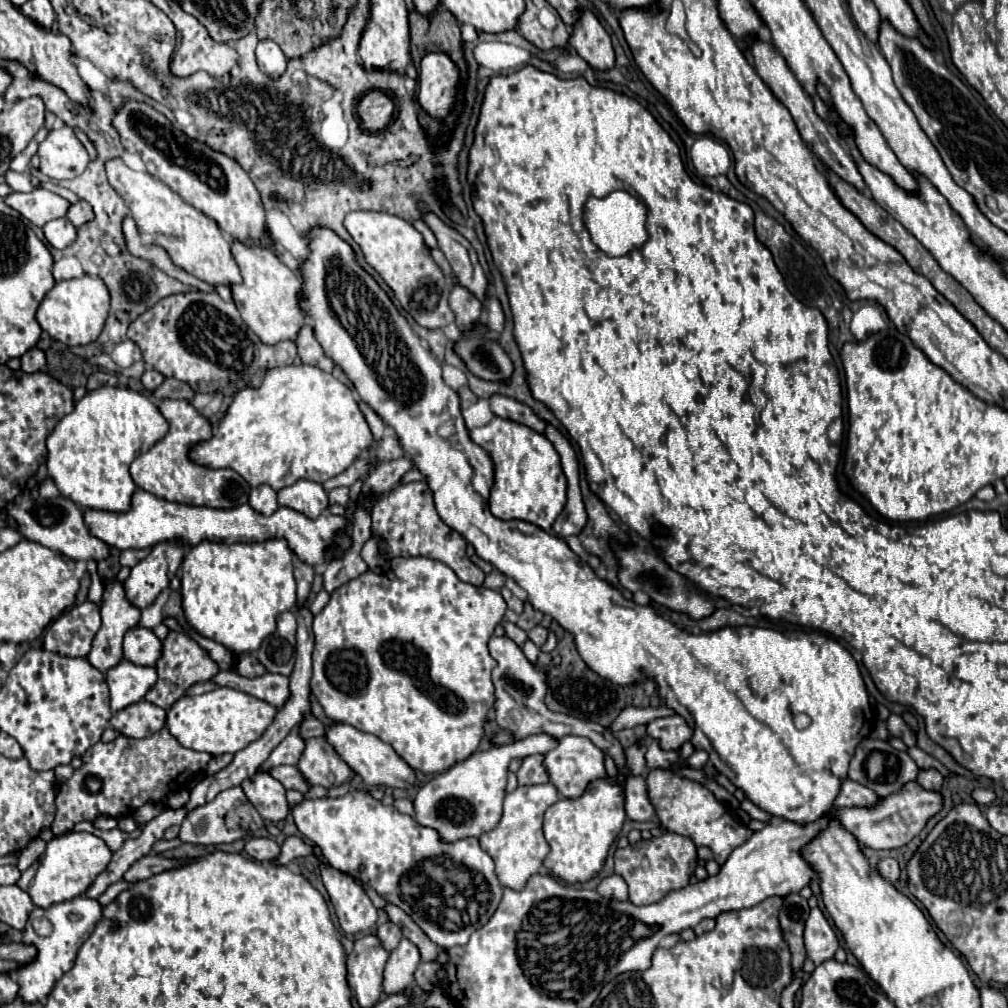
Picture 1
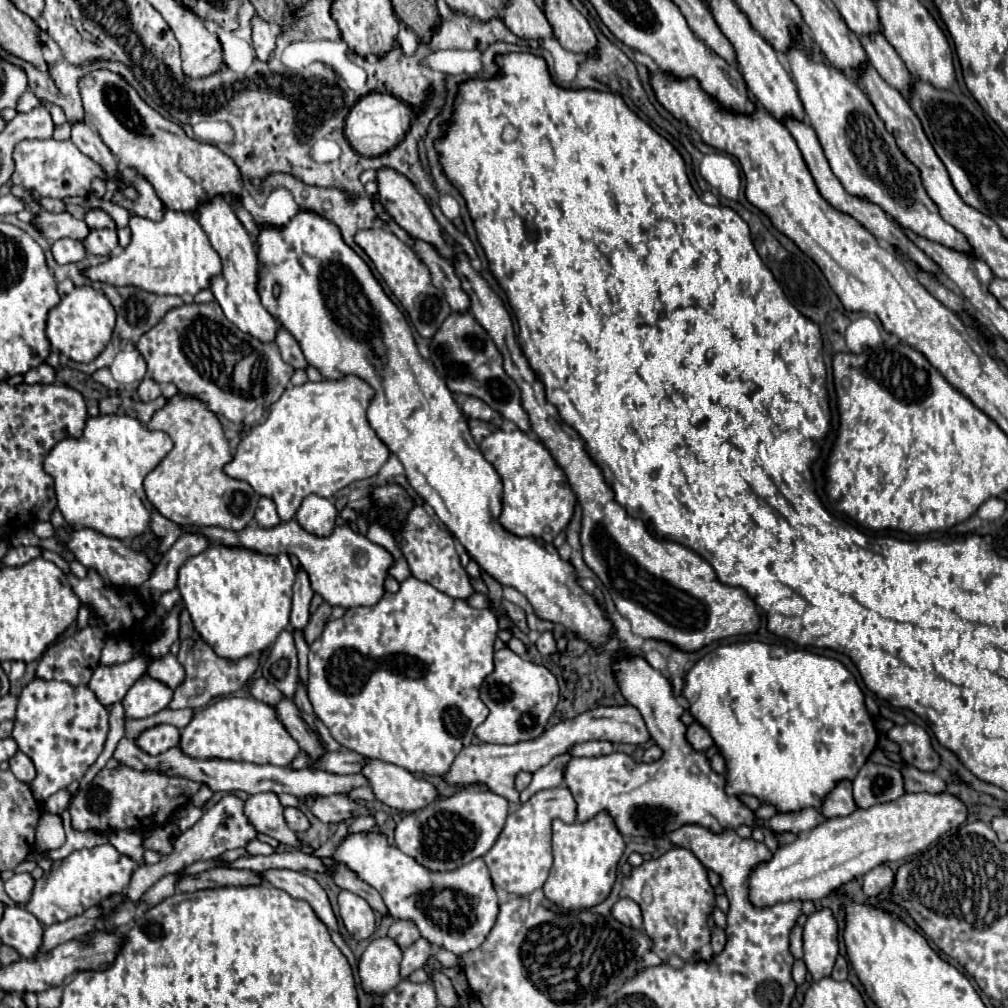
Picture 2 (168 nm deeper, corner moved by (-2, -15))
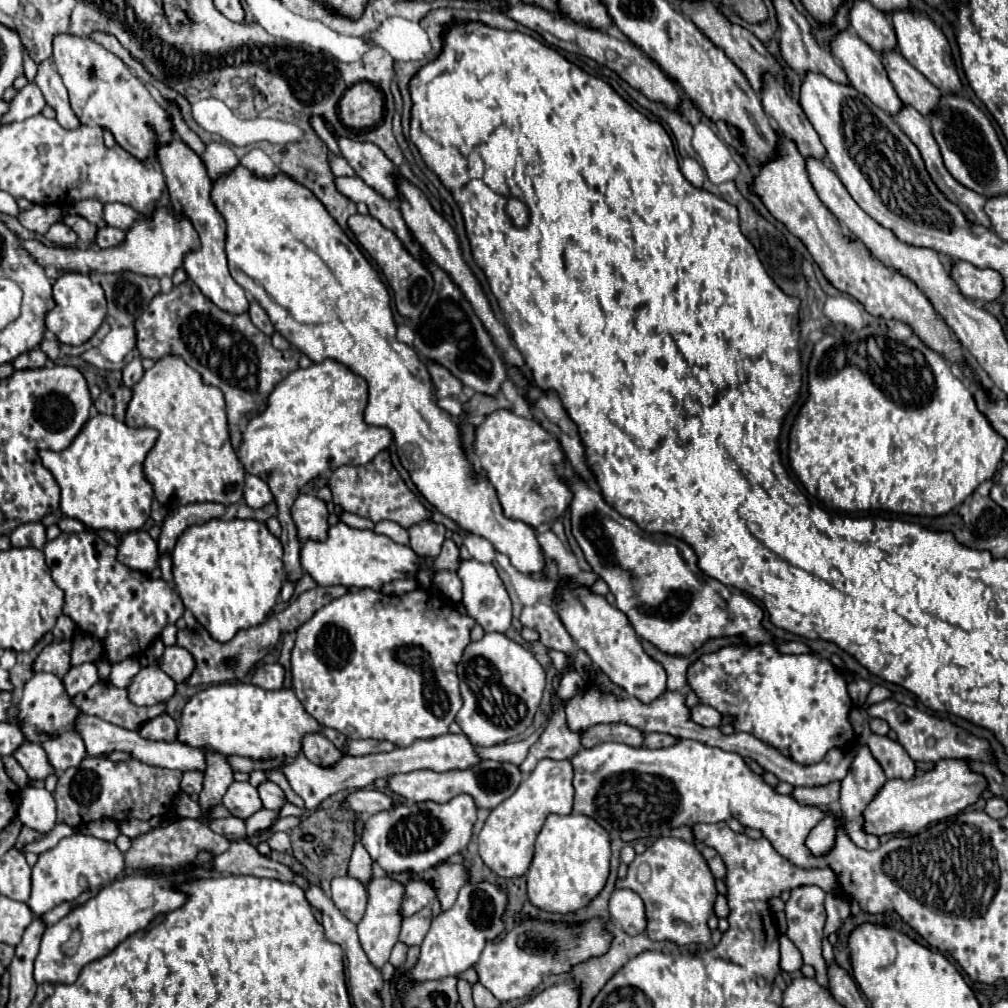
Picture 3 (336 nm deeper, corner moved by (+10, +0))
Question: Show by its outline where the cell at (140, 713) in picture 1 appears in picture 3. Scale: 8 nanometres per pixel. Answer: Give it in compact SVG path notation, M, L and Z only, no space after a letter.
M163 713L163 715L157 715L157 717L149 719L147 723L143 723L139 729L139 735L147 737L151 741L173 741L175 729L177 729L177 723L167 713Z

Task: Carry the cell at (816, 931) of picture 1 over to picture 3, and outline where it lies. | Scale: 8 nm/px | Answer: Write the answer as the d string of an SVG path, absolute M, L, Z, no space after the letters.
M805 885L799 889L791 891L791 897L785 905L785 915L787 915L787 937L793 941L793 945L801 951L803 963L811 965L815 969L815 979L822 987L829 986L827 979L827 965L821 955L821 941L823 941L823 927L825 927L825 891L815 887L815 885Z

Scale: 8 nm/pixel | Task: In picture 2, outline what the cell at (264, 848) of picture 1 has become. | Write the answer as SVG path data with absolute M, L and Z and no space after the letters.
M267 870L261 876L267 884L271 884L279 890L285 890L289 896L309 902L311 908L315 910L315 914L319 916L319 920L329 930L339 932L339 924L337 924L337 918L329 904L327 892L319 886L319 882L315 878L311 878L303 872L295 872L295 870Z

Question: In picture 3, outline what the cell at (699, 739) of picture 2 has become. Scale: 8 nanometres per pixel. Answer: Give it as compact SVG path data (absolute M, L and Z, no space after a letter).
M699 703L691 707L691 721L695 721L701 727L717 727L721 723L721 715L713 707Z

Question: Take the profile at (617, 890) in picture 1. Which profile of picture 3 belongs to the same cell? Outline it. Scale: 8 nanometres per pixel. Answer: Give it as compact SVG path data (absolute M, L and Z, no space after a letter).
M615 889L609 899L609 913L629 935L645 933L643 901L631 889Z

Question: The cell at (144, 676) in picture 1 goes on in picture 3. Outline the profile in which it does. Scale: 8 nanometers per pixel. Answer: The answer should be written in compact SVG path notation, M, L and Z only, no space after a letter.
M147 665L133 677L127 693L129 701L135 705L155 705L175 693L175 683L157 665Z

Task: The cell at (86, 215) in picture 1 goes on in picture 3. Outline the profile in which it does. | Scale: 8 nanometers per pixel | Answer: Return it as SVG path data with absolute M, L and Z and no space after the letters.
M109 225L99 227L95 233L95 245L101 249L111 247L111 245L119 245L119 241L123 241L123 233L125 231L121 231L117 227L109 227Z

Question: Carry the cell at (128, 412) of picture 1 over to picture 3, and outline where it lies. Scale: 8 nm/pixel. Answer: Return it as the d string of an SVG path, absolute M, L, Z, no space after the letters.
M97 413L83 425L79 435L71 441L71 445L67 449L39 451L43 465L53 473L53 477L61 489L59 505L61 505L63 515L79 519L87 527L109 529L113 533L127 533L127 531L141 529L149 517L151 501L153 501L153 489L143 477L143 459L149 453L149 449L155 445L157 437L159 437L157 429L127 427L123 421L115 419L113 415Z

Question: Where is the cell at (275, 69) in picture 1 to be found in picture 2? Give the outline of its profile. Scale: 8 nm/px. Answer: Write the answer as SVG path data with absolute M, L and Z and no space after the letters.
M261 16L251 18L251 30L253 30L253 48L257 52L259 60L269 60L271 52L275 50L275 36L277 36L277 26L269 24Z

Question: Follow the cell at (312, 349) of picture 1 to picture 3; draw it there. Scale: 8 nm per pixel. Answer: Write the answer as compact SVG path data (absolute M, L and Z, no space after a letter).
M253 301L251 303L251 307L249 307L249 317L251 317L251 321L265 333L265 335L273 335L275 333L275 327L273 327L273 323L269 321L269 315L265 313L265 309L257 303L257 301Z

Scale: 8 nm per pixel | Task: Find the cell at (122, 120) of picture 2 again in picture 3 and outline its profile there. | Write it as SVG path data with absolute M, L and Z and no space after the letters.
M57 35L53 41L53 63L69 91L69 101L79 121L83 125L91 123L111 131L115 141L139 161L155 157L161 145L169 145L175 139L175 129L167 109L153 99L147 87L119 57L93 39Z

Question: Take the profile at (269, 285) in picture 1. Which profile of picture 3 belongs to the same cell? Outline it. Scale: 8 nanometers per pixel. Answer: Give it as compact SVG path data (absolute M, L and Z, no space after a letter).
M175 137L173 143L157 149L157 161L161 163L173 209L185 213L191 219L193 227L197 229L197 233L201 237L201 249L189 253L185 257L185 261L183 261L183 267L185 267L189 279L195 281L195 285L199 285L201 293L207 299L211 299L219 309L223 309L223 311L227 311L231 315L247 313L251 301L247 299L245 291L235 283L235 279L229 273L227 257L225 257L223 215L219 213L219 209L215 209L215 203L211 201L211 185L213 185L213 181L207 175L207 169L203 165L203 161L179 137Z

